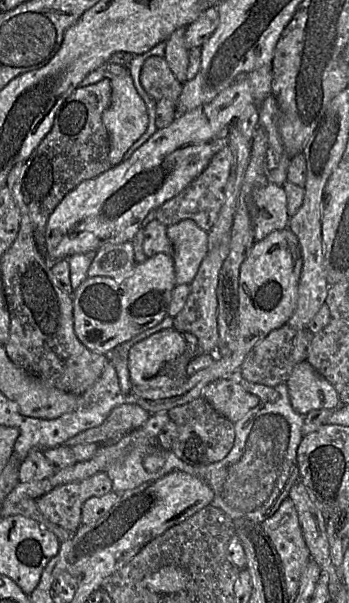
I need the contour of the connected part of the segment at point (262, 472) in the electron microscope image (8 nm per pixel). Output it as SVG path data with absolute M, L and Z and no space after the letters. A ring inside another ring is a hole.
M239 370L234 371L229 379L257 396L259 402L234 423L233 447L225 458L209 465L191 465L179 459L172 450L162 451L163 466L156 472L147 472L143 467L145 457L161 452L156 439L155 444L136 447L121 462L110 465L106 473L112 481L112 491L121 494L172 471L183 471L207 483L214 491L211 505L223 510L232 520L245 517L262 523L270 518L299 479L297 449L304 437L304 416L293 409L285 383L273 387L252 383L244 379Z

